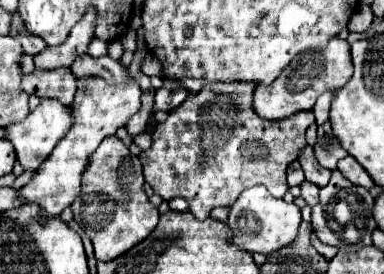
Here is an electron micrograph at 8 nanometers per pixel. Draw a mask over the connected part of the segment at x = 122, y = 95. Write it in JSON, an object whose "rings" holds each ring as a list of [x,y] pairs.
{"rings":[[[86,77],[78,79],[78,91],[74,97],[74,123],[68,131],[68,135],[58,141],[50,157],[40,165],[34,179],[20,189],[22,197],[28,203],[38,203],[46,217],[56,217],[62,213],[64,207],[68,207],[80,193],[80,175],[86,169],[90,153],[102,143],[104,137],[114,135],[118,127],[124,127],[128,119],[140,109],[140,87],[136,81],[128,79],[124,85],[106,83],[106,79],[98,77]]]}

